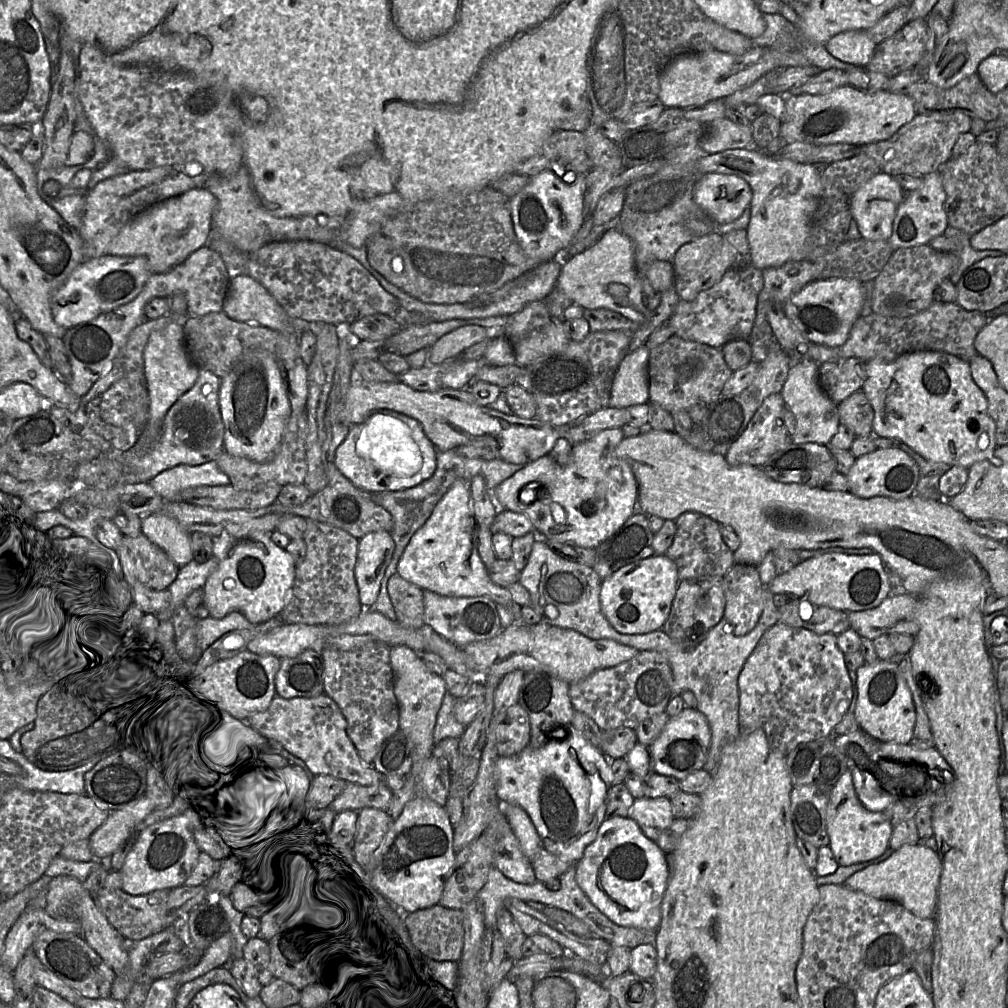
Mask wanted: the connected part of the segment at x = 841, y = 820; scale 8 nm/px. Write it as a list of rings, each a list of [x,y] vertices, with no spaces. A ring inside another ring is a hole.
[[[849,770],[831,788],[826,821],[829,847],[839,866],[874,860],[889,848],[893,827],[883,812],[870,812],[862,805],[856,795],[852,773]]]

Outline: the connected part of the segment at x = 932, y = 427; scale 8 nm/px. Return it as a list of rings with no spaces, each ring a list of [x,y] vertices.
[[[920,351],[902,355],[892,362],[869,360],[863,365],[867,378],[861,391],[873,408],[872,430],[877,436],[898,439],[927,461],[966,469],[989,458],[998,447],[987,399],[973,381],[969,364],[960,358],[942,352]]]

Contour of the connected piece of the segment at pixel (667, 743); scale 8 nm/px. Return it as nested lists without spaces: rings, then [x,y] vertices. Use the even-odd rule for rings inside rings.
[[[685,707],[679,716],[670,718],[660,735],[649,746],[654,758],[654,773],[670,776],[680,782],[704,769],[711,744],[711,730],[706,717],[695,708]]]

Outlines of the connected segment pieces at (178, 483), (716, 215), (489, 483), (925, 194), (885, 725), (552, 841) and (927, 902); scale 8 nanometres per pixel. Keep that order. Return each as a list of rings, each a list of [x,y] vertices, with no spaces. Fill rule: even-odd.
[[[215,460],[196,466],[179,465],[164,470],[150,484],[155,493],[166,502],[180,503],[181,493],[198,486],[229,485],[229,479]]]
[[[705,173],[697,177],[693,199],[716,224],[739,218],[752,200],[752,189],[741,177],[723,173]]]
[[[436,450],[435,473],[432,477],[425,480],[418,486],[397,492],[382,492],[377,494],[371,494],[355,486],[355,495],[352,496],[362,496],[371,499],[375,504],[381,506],[391,514],[394,523],[393,529],[390,531],[394,541],[392,559],[385,570],[377,600],[371,606],[364,608],[364,610],[378,612],[391,621],[397,621],[396,614],[388,594],[388,581],[390,577],[396,573],[397,565],[414,534],[426,523],[435,507],[456,480],[460,479],[470,482],[474,476],[481,475],[485,478],[487,488],[493,490],[497,485],[511,477],[522,467],[522,465],[512,464],[502,459],[472,459],[460,453],[452,451],[440,452]]]
[[[938,171],[925,175],[918,189],[906,193],[905,199],[897,207],[893,220],[892,234],[889,239],[893,252],[900,248],[928,245],[932,239],[943,235],[948,227],[945,211],[946,194]]]
[[[878,661],[864,664],[856,670],[857,700],[854,712],[860,730],[884,742],[910,744],[916,723],[911,692],[896,662]]]
[[[570,724],[565,730],[556,728],[551,733],[550,741],[542,748],[534,749],[528,744],[514,755],[499,757],[496,769],[496,794],[500,802],[509,802],[521,807],[532,821],[543,848],[562,861],[575,865],[582,858],[585,848],[595,840],[606,818],[606,804],[613,779],[610,760]],[[559,731],[566,732],[566,736],[557,735]]]
[[[919,842],[903,846],[886,860],[855,872],[844,886],[876,899],[896,902],[920,918],[934,920],[941,873],[938,853]]]

